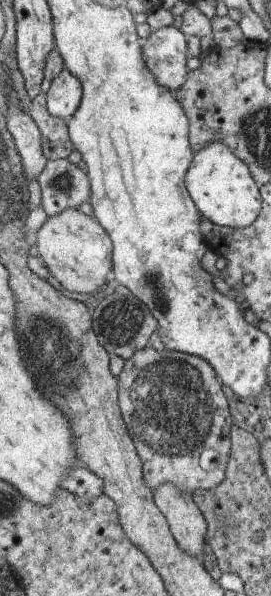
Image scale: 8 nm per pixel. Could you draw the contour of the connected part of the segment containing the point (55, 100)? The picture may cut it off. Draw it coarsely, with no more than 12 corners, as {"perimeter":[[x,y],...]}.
{"perimeter":[[66,68],[46,94],[47,112],[68,121],[82,102],[82,83]]}

